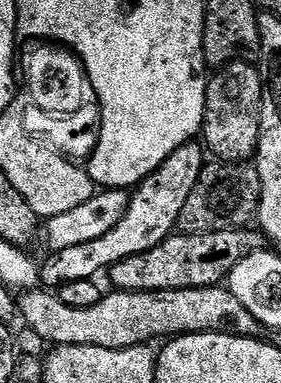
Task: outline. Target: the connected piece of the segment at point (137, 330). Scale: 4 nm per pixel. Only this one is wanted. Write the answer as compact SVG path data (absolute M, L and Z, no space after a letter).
M226 287L186 288L172 292L108 291L94 306L65 306L51 290L24 291L17 300L22 323L41 334L47 346L132 348L188 332L224 332L230 336L264 335L265 329Z

